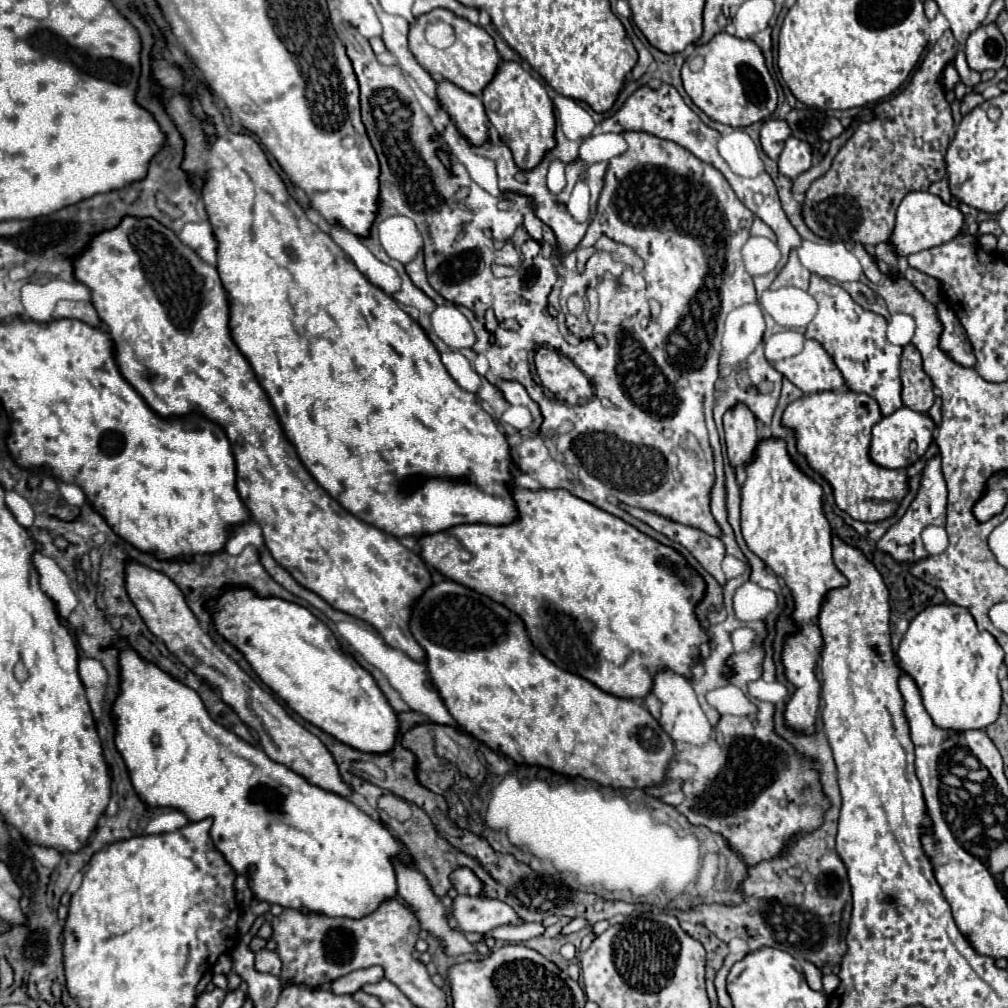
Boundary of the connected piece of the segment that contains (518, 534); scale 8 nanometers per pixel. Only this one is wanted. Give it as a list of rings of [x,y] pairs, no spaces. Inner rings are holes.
[[[513,487],[513,497],[517,501],[517,509],[519,509],[519,519],[509,523],[509,525],[481,525],[481,523],[473,523],[473,525],[457,525],[451,527],[447,531],[441,533],[433,533],[433,535],[423,535],[419,539],[421,545],[421,557],[423,561],[433,567],[435,571],[443,573],[445,577],[477,591],[483,593],[487,597],[491,597],[493,601],[505,605],[507,609],[511,609],[513,613],[517,613],[523,621],[525,627],[529,631],[529,637],[533,641],[533,645],[549,659],[553,661],[557,667],[571,671],[575,675],[581,675],[583,679],[591,681],[593,685],[597,685],[599,689],[603,689],[605,693],[611,693],[615,697],[625,697],[625,699],[645,699],[651,693],[651,685],[653,685],[653,677],[655,673],[669,669],[675,671],[687,679],[693,679],[693,661],[701,661],[701,645],[709,641],[709,633],[701,627],[701,623],[695,617],[695,605],[699,601],[703,601],[705,597],[705,581],[699,573],[693,571],[693,567],[689,567],[689,563],[685,561],[685,557],[675,551],[673,547],[667,547],[655,539],[651,539],[649,535],[641,533],[639,529],[635,529],[633,525],[625,523],[623,519],[571,495],[565,489],[543,489],[543,491],[529,491],[523,487]]]

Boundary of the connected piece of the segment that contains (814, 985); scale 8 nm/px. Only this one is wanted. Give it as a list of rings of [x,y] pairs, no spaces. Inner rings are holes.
[[[803,963],[803,975],[805,975],[805,979],[807,979],[807,985],[811,985],[811,989],[823,991],[821,971],[819,971],[813,963]]]

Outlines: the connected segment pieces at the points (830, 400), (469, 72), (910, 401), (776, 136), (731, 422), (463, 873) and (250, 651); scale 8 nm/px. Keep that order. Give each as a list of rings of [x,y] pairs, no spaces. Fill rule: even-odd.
[[[821,391],[813,395],[803,395],[797,401],[793,401],[783,415],[783,425],[793,427],[797,431],[797,449],[807,457],[809,465],[821,473],[835,491],[835,503],[839,509],[847,511],[853,519],[859,521],[883,521],[891,515],[895,515],[899,503],[909,491],[907,485],[907,471],[905,469],[885,469],[881,465],[875,465],[869,457],[869,445],[871,445],[871,429],[875,423],[881,421],[879,405],[873,397],[865,393],[855,391]]]
[[[433,9],[425,15],[419,15],[411,25],[409,25],[409,51],[415,55],[417,63],[429,71],[433,77],[437,79],[447,79],[453,85],[461,87],[463,91],[471,93],[471,95],[481,95],[481,91],[485,89],[485,85],[491,81],[491,77],[495,75],[495,69],[501,63],[501,57],[495,49],[495,43],[491,39],[491,35],[479,27],[473,25],[471,21],[467,21],[465,17],[459,17],[455,13],[451,13],[449,9]],[[435,21],[445,21],[449,25],[453,25],[455,29],[455,43],[447,49],[435,49],[425,41],[425,27],[427,23],[435,23]]]
[[[905,345],[901,355],[901,383],[903,383],[903,403],[905,407],[927,413],[935,401],[931,377],[923,371],[921,353],[915,345]]]
[[[783,119],[763,121],[763,125],[761,125],[761,147],[763,147],[763,151],[771,159],[777,159],[781,149],[783,149],[783,143],[787,141],[789,135],[791,135],[791,129]]]
[[[737,403],[723,415],[727,455],[733,467],[745,465],[753,459],[757,447],[757,419],[745,403]]]
[[[469,867],[455,869],[451,873],[451,883],[459,895],[481,895],[485,889],[483,881]]]
[[[237,587],[227,589],[219,601],[209,603],[209,609],[213,613],[217,631],[243,651],[245,659],[251,663],[261,681],[305,721],[317,725],[325,733],[333,735],[337,741],[343,741],[345,745],[351,745],[353,749],[359,749],[363,753],[387,753],[387,749],[395,747],[399,733],[397,713],[387,703],[381,689],[375,685],[371,673],[361,667],[351,655],[347,655],[331,629],[305,607],[283,601],[279,597],[263,599],[257,597],[251,589]]]

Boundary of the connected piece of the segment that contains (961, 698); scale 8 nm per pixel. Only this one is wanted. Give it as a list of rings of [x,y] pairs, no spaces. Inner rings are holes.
[[[951,603],[923,609],[909,623],[897,649],[897,661],[921,689],[923,705],[933,723],[959,731],[985,729],[999,717],[1001,687],[997,673],[1003,665],[1003,655],[997,639],[977,629],[969,609]]]

